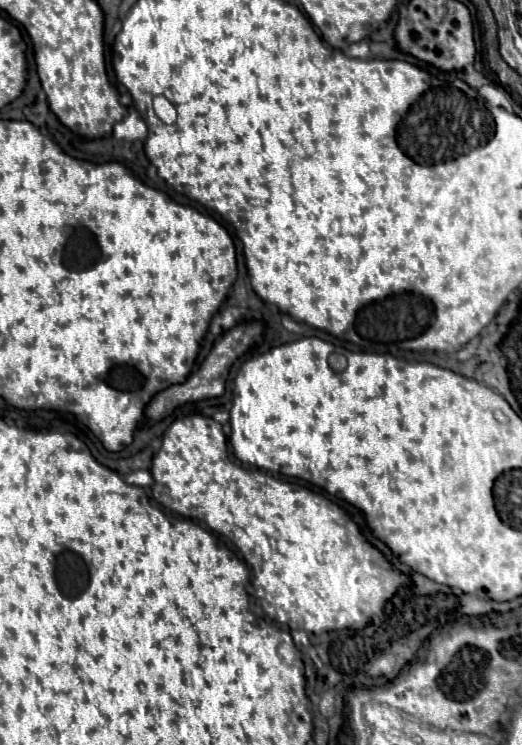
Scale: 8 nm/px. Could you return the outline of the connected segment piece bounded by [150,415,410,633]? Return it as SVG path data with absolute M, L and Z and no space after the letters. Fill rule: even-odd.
M186 415L186 417L180 417L176 421L172 421L172 425L164 431L162 435L162 447L160 451L154 455L152 459L152 495L154 499L168 507L168 509L174 509L178 511L180 515L184 517L190 517L194 521L200 521L204 523L210 531L222 535L222 537L228 537L242 553L242 557L246 559L246 563L250 565L252 573L252 585L255 589L254 599L265 613L265 615L274 620L281 626L288 626L290 629L304 629L304 631L310 631L310 633L322 633L322 631L336 631L336 629L360 629L364 627L374 615L378 615L384 607L384 603L394 595L394 591L400 587L400 585L406 585L410 583L410 579L406 575L402 575L400 571L394 571L394 567L382 557L382 553L378 549L374 549L366 539L364 535L360 533L358 525L348 517L348 513L344 513L336 503L332 503L328 497L320 495L320 493L314 493L310 491L308 487L298 487L294 483L288 483L288 481L280 481L280 479L274 479L272 475L264 473L264 471L248 471L248 469L242 469L240 465L232 463L228 453L226 453L226 435L222 431L222 425L210 417L204 417L204 415Z

